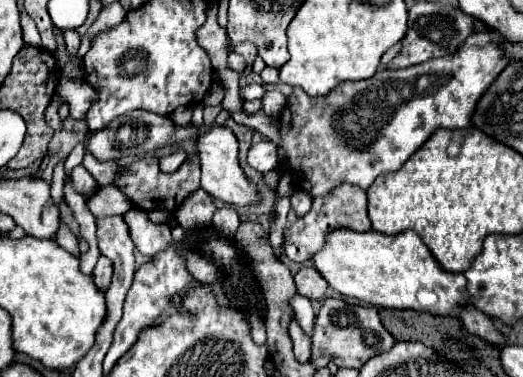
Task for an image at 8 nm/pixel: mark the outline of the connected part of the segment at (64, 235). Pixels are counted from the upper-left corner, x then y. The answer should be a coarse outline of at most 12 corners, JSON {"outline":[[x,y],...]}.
{"outline":[[64,221],[56,239],[66,251],[78,255],[78,239]]}

